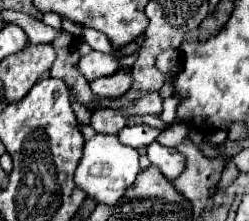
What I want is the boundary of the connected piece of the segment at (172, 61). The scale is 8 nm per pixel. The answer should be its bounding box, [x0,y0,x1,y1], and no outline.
[155,48,183,80]

